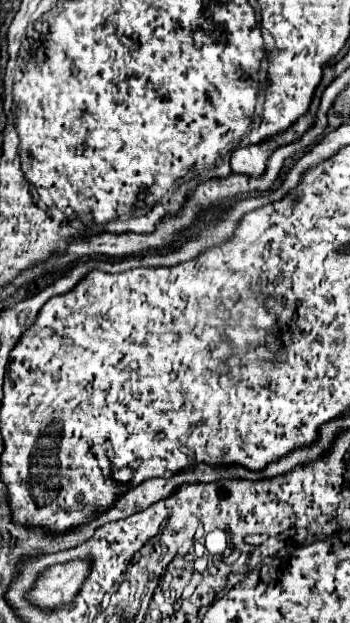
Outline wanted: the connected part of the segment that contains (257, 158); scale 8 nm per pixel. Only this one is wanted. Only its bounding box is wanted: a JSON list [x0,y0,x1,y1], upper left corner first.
[230,138,274,178]

